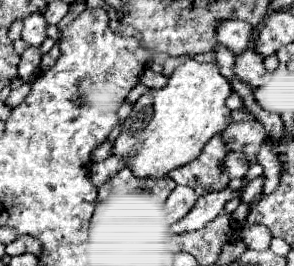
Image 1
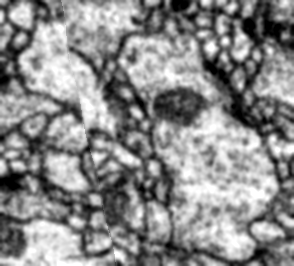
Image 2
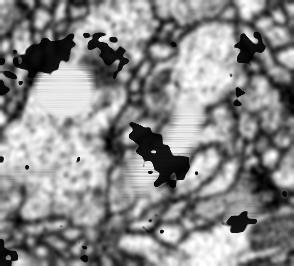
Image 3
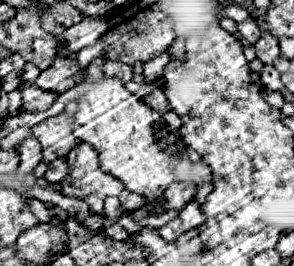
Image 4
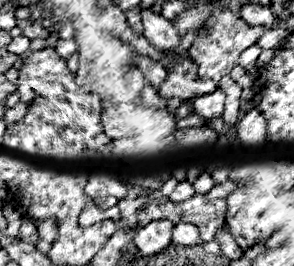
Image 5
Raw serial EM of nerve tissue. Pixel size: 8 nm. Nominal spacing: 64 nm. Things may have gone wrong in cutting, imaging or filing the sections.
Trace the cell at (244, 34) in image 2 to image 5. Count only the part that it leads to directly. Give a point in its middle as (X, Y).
(3, 59)

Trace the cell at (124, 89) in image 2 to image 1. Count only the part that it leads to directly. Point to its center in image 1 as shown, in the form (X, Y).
(152, 81)

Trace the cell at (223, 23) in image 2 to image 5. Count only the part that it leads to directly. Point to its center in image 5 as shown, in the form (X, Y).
(21, 44)

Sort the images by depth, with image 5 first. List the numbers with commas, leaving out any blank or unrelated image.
5, 4, 1, 3, 2

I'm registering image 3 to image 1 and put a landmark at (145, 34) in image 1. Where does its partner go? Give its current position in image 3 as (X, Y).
(154, 2)

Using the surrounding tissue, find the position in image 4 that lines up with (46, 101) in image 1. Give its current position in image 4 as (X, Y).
(255, 121)

